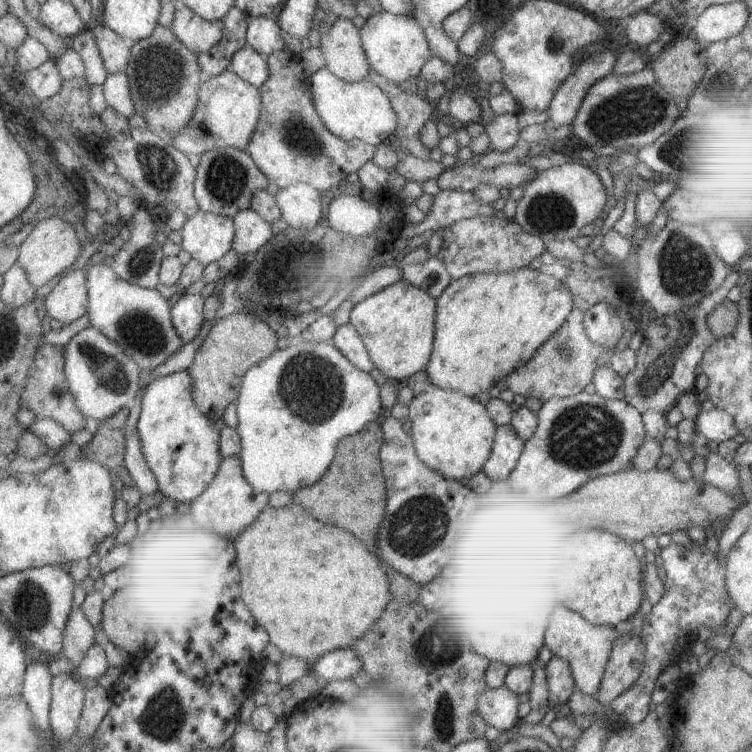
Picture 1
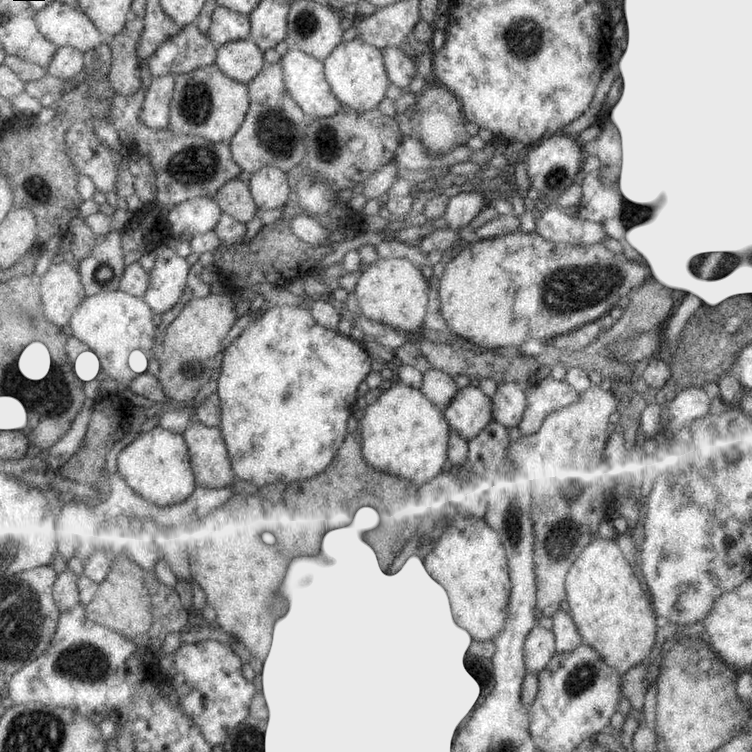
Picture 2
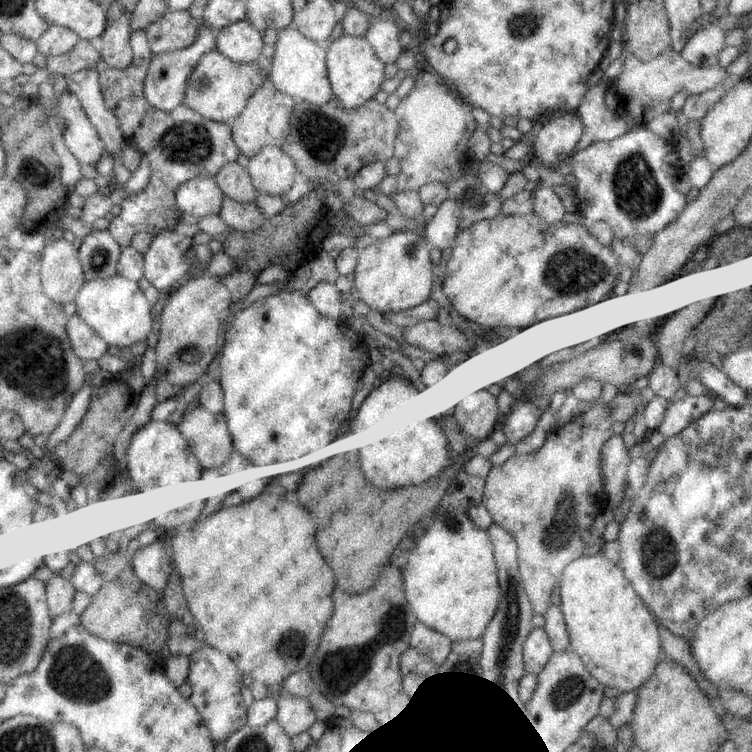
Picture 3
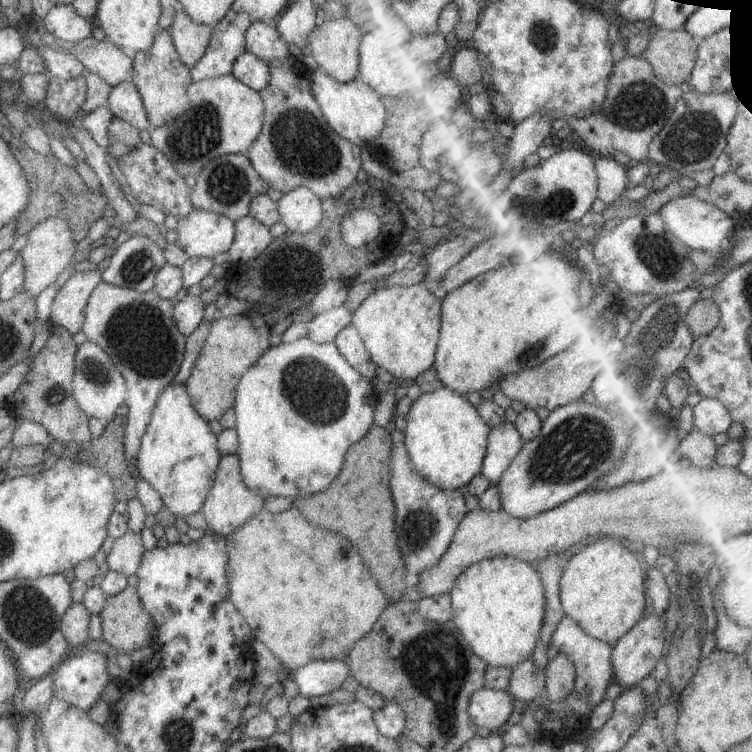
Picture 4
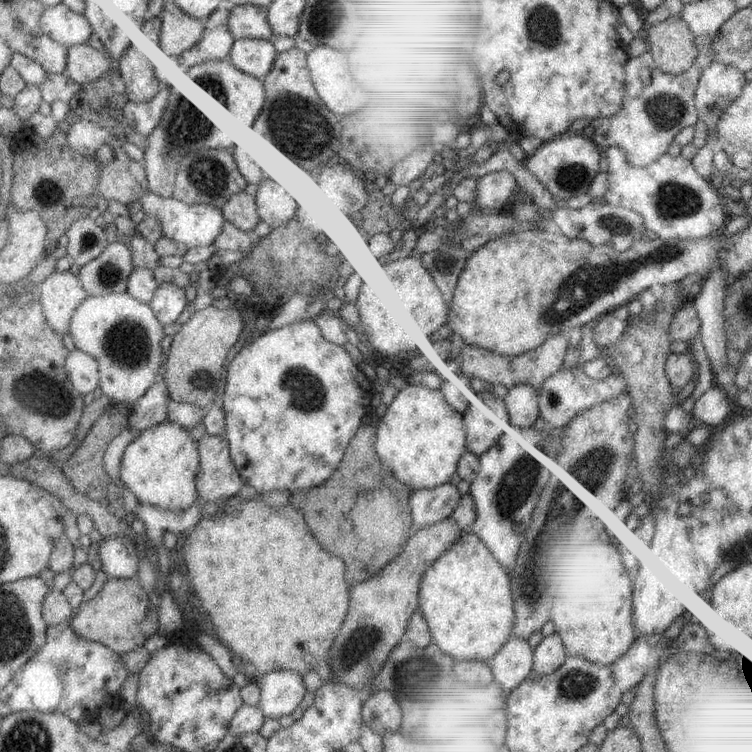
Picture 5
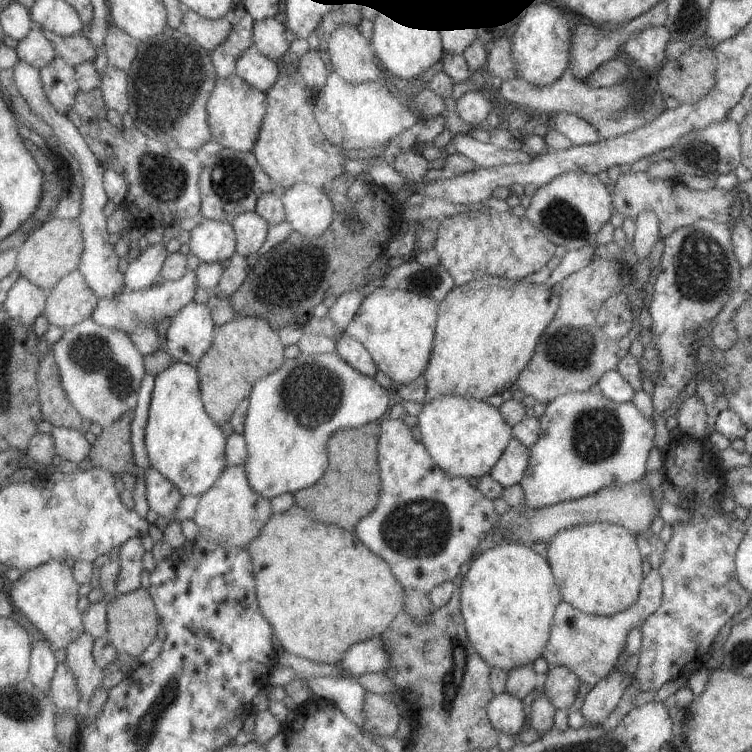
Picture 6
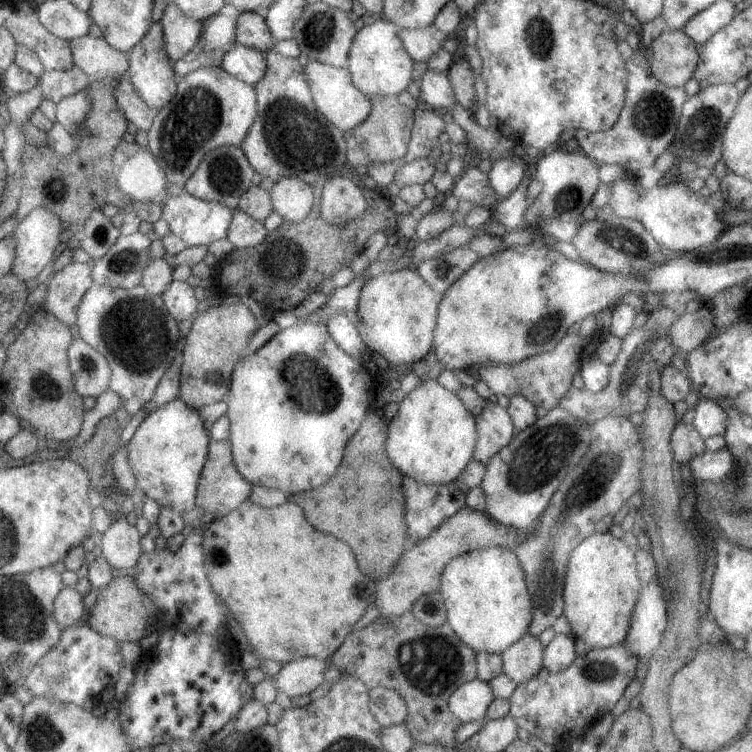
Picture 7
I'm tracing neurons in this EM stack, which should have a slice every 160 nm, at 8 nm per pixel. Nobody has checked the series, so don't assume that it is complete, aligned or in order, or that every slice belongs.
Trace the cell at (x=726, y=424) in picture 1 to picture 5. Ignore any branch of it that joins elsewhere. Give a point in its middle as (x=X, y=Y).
(x=713, y=408)

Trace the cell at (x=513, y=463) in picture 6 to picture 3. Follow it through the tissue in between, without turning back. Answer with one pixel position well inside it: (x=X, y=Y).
(x=475, y=409)

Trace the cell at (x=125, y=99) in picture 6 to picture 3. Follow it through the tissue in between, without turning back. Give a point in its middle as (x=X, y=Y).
(x=165, y=84)

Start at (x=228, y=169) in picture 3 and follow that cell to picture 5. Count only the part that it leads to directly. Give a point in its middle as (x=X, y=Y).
(x=239, y=210)

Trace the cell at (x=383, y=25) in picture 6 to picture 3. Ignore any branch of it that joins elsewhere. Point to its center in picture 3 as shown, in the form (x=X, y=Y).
(x=355, y=72)

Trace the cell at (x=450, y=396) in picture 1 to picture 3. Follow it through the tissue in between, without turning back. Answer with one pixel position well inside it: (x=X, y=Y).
(x=401, y=444)

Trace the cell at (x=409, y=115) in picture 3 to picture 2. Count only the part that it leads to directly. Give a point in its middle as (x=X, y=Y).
(x=438, y=123)

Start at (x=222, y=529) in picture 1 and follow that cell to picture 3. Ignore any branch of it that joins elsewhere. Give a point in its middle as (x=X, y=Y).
(x=207, y=433)

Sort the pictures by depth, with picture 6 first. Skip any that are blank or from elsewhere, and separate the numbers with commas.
6, 1, 4, 7, 5, 2, 3

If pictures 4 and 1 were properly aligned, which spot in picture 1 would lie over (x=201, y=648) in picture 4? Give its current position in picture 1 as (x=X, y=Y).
(x=197, y=641)

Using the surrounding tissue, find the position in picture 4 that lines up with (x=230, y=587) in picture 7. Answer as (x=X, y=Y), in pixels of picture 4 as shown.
(x=234, y=594)

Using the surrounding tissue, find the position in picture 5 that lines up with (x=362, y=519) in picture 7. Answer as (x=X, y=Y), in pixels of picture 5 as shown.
(x=360, y=521)

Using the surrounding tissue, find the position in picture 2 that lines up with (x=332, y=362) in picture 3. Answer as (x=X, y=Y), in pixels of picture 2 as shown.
(x=326, y=369)

